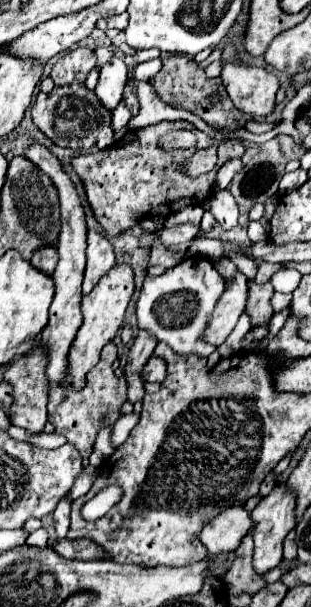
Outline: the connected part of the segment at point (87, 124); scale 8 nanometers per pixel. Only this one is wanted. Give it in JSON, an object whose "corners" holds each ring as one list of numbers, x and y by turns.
{"corners":[[72,83,66,87,54,87,50,93,38,93,32,105,32,119,46,137,56,145,74,151,100,151,114,145,114,135,110,129,112,115,100,105,94,91,88,91,82,83]]}

